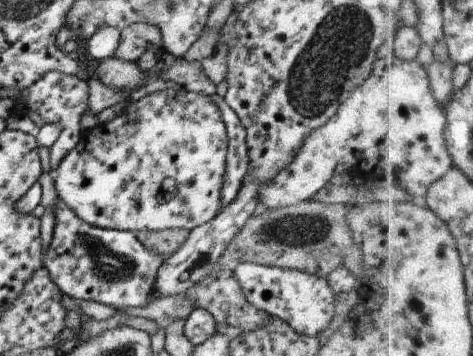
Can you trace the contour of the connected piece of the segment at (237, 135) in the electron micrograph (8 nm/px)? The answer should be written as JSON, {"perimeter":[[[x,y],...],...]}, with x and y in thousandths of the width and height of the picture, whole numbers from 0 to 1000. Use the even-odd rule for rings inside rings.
{"perimeter":[[[452,261],[446,275],[467,315],[467,334],[484,388],[476,494],[471,494],[471,522],[467,522],[469,590],[497,559],[514,517],[514,500],[524,478],[524,416],[520,371],[507,331],[488,309],[488,298],[480,292],[474,272]]]}

